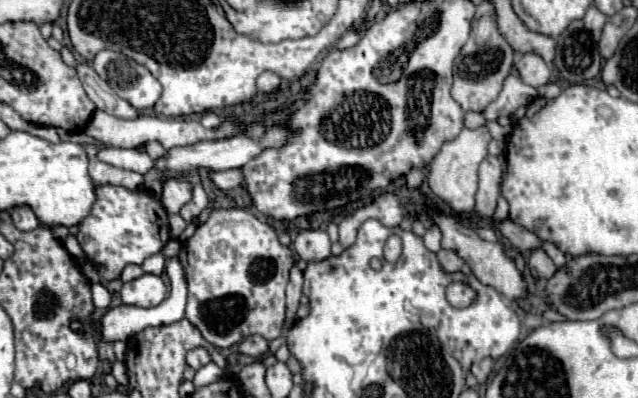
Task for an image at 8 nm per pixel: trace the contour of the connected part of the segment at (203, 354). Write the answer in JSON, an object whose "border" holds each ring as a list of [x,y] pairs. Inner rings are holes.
{"border":[[[194,348],[186,354],[186,362],[188,366],[192,366],[194,370],[198,370],[200,366],[204,366],[206,362],[210,362],[210,354],[204,348]]]}

